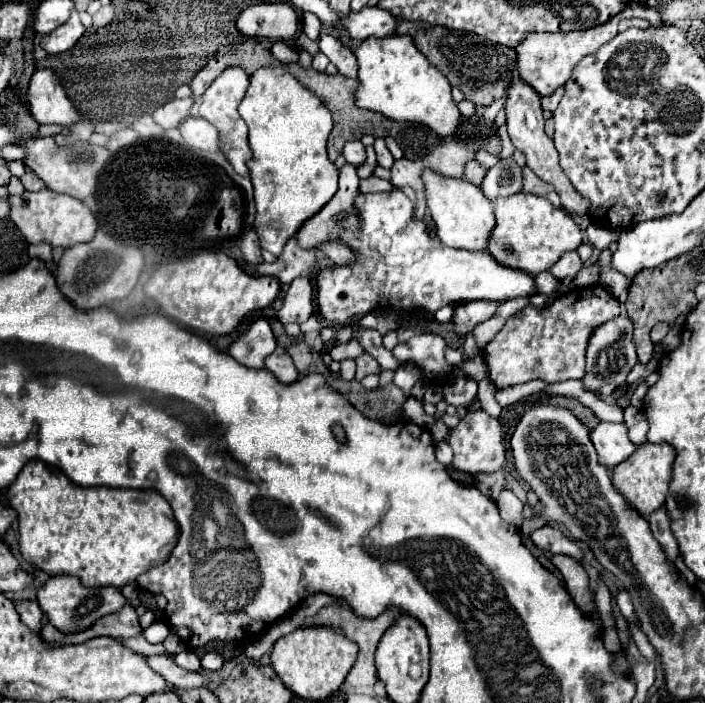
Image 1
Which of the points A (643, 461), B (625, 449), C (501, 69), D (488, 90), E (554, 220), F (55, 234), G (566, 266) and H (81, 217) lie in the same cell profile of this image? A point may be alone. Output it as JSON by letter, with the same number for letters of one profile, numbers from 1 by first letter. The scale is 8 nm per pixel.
{"A":1,"B":2,"C":3,"D":3,"E":4,"F":5,"G":6,"H":5}

